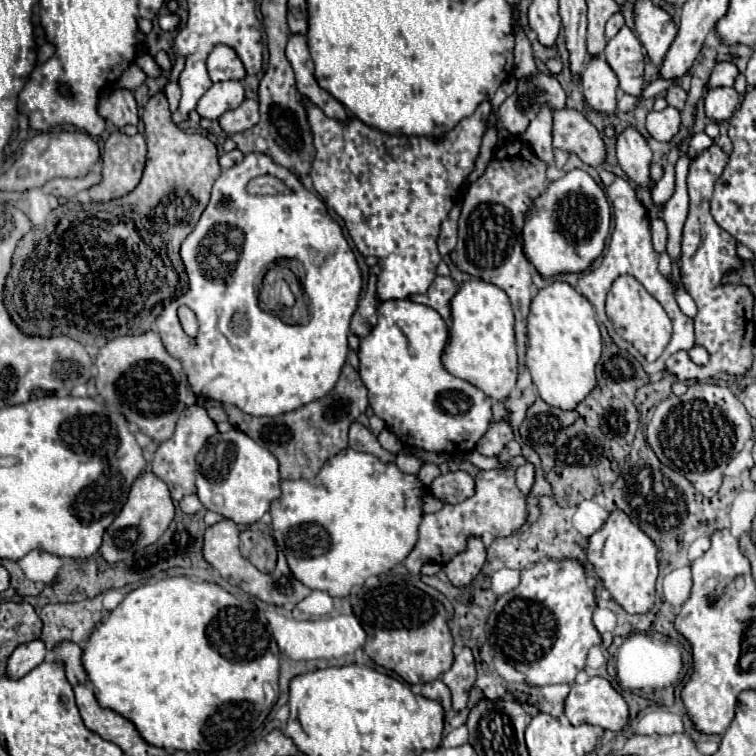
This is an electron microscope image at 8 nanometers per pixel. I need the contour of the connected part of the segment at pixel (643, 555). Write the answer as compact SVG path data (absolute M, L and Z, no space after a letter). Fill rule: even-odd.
M613 510L605 526L589 538L587 558L593 562L603 586L611 592L613 600L629 614L647 614L655 604L655 580L659 574L659 548L655 542L635 526L623 510Z

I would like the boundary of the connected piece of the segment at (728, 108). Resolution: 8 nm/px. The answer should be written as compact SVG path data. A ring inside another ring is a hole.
M711 88L705 94L705 114L715 122L729 120L737 104L739 104L739 94L735 92L735 88Z

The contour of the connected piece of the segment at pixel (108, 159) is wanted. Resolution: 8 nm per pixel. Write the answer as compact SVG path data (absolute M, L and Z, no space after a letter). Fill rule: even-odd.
M113 132L105 140L105 150L103 150L103 182L89 190L91 200L109 202L109 200L115 200L115 198L121 198L121 196L133 192L135 186L139 184L143 168L145 168L145 154L147 154L147 146L145 146L145 138L141 134L127 136L123 132Z

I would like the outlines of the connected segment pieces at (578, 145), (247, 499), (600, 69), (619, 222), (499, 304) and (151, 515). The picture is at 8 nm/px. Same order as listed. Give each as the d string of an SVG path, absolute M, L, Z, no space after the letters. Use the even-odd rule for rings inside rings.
M553 110L553 146L577 154L593 168L603 166L607 160L603 138L597 128L577 110Z
M237 428L211 436L197 454L197 466L197 496L201 504L207 510L223 514L235 524L249 526L259 522L271 502L281 496L277 458Z
M591 58L589 66L581 74L585 102L601 114L615 114L617 110L617 76L603 58Z
M615 178L615 182L607 188L607 198L609 198L609 202L613 202L613 222L615 222L615 224L613 224L613 234L611 234L611 248L607 250L607 254L605 254L605 258L603 258L603 262L599 264L597 270L589 270L589 272L581 274L581 278L579 278L577 286L575 286L575 290L577 290L579 294L583 294L583 296L595 306L597 320L607 326L611 338L615 340L615 344L617 344L619 348L625 348L625 342L615 334L615 330L611 328L611 322L609 322L609 318L607 318L607 314L605 314L605 296L607 296L607 292L609 292L613 280L615 280L617 276L621 276L621 274L631 274L631 276L635 276L635 278L647 288L647 292L649 292L653 298L657 298L657 302L665 308L665 312L669 314L669 318L671 318L671 322L673 322L673 338L671 338L671 342L667 344L667 348L665 348L665 352L659 356L659 360L655 360L655 362L651 362L651 364L649 364L643 356L639 356L639 352L637 352L633 346L631 346L631 350L629 350L631 356L635 356L635 358L641 362L641 366L645 368L647 374L657 374L657 372L663 372L663 370L665 370L665 362L667 362L667 358L669 358L671 354L675 354L675 352L679 352L679 350L689 350L689 348L695 344L693 320L687 318L687 316L679 310L679 306L677 306L677 302L675 302L673 286L671 286L671 284L659 274L659 270L657 270L659 254L655 252L655 248L653 248L653 244L651 244L649 214L647 214L647 210L639 204L639 200L635 198L635 190L633 190L631 182L625 180L625 178Z
M469 280L451 300L451 314L449 344L443 354L445 370L481 388L493 400L507 400L517 384L515 316L507 294L483 280Z
M145 472L133 482L133 488L129 492L129 498L121 514L113 520L113 524L103 534L103 544L99 548L101 556L111 564L131 558L135 552L157 542L159 536L167 530L167 526L173 522L173 516L175 516L175 506L169 496L167 484L159 480L153 472Z

